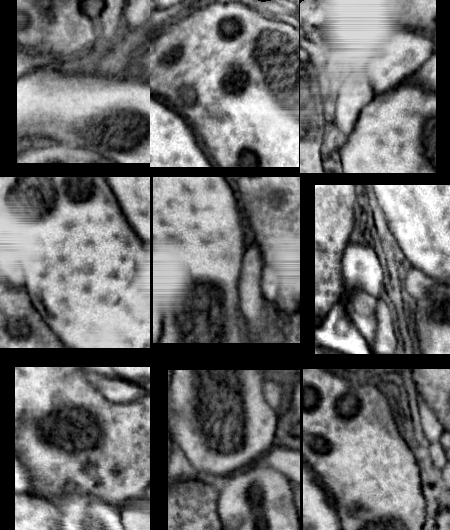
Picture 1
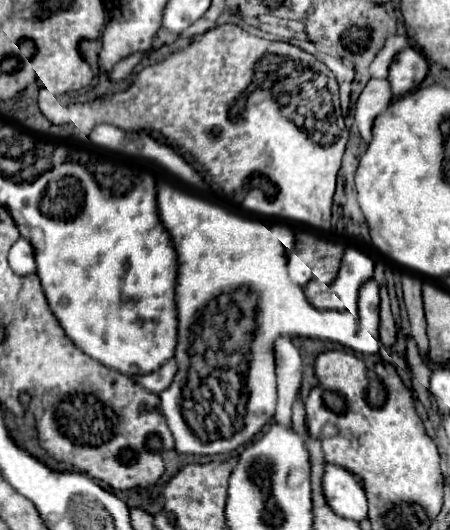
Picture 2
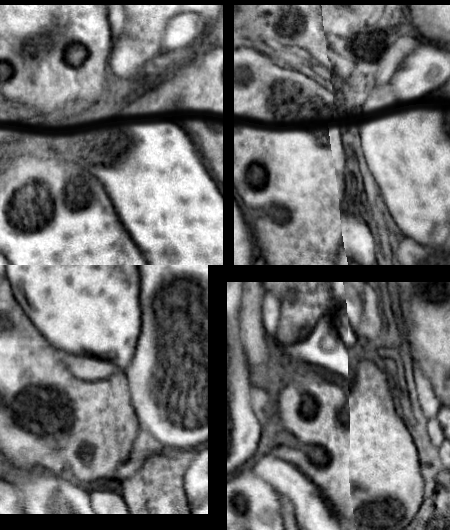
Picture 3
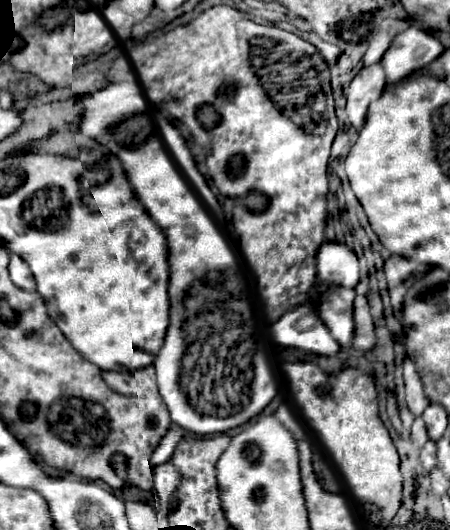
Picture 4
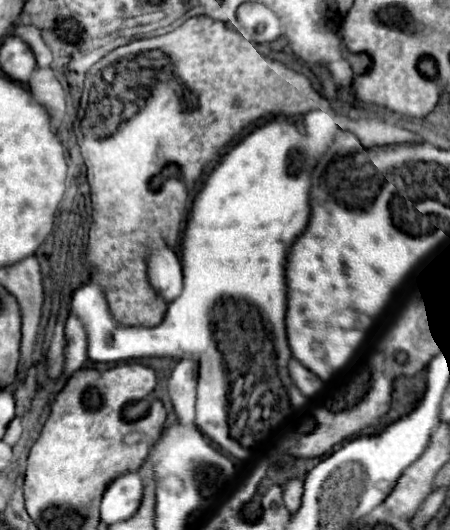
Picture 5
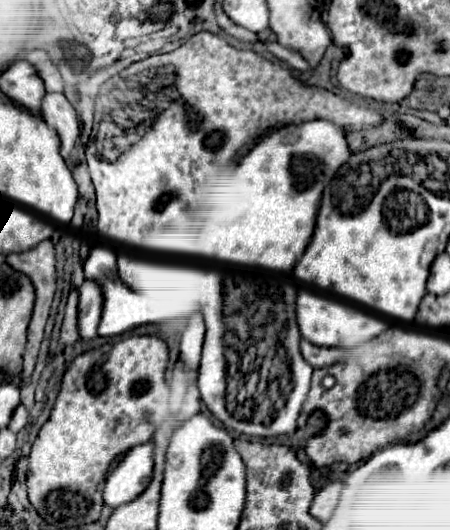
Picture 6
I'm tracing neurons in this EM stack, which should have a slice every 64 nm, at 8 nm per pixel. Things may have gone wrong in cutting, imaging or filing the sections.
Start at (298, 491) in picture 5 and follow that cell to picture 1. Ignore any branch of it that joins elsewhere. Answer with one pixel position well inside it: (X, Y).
(144, 527)

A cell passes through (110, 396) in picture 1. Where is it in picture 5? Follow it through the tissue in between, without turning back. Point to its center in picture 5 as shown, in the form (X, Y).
(307, 384)

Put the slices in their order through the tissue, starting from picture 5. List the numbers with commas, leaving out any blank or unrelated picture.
5, 2, 6, 4, 3, 1

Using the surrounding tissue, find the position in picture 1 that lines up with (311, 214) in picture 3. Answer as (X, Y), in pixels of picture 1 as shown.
(319, 214)

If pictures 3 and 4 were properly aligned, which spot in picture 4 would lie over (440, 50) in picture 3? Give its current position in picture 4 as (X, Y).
(426, 30)

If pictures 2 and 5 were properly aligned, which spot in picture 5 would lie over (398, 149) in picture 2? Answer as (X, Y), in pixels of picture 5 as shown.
(27, 137)

